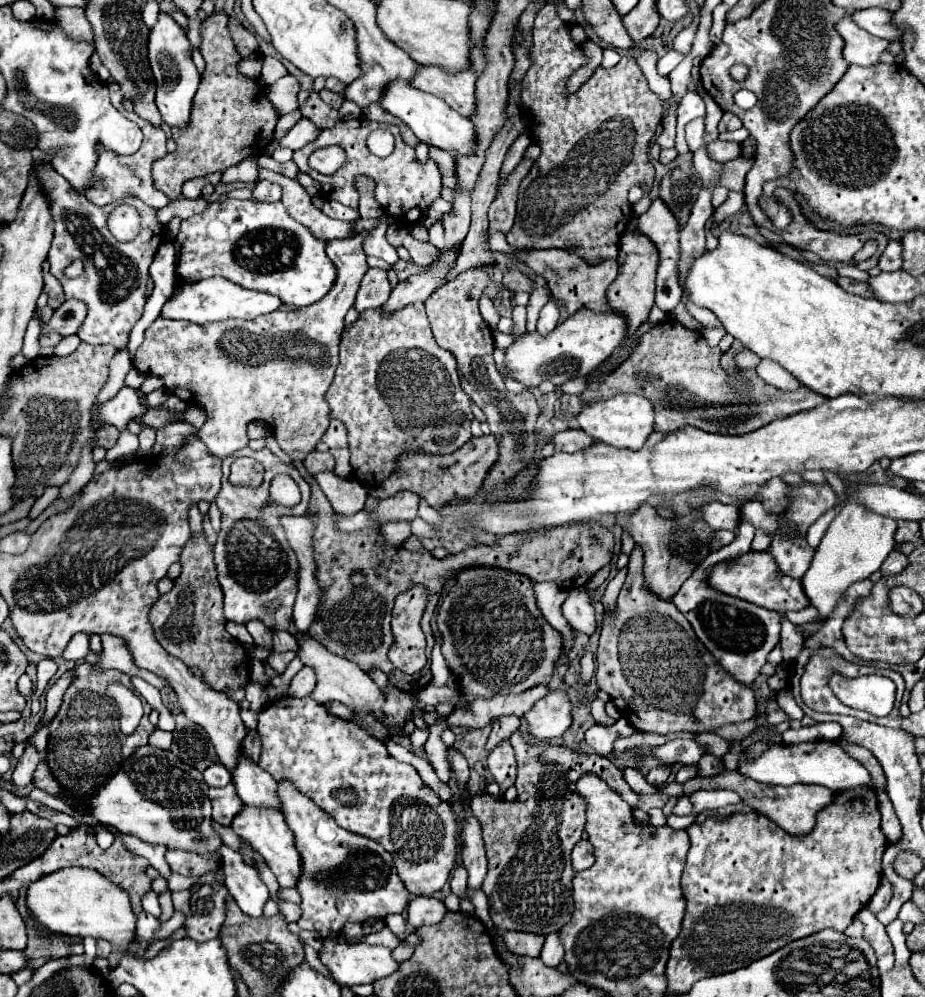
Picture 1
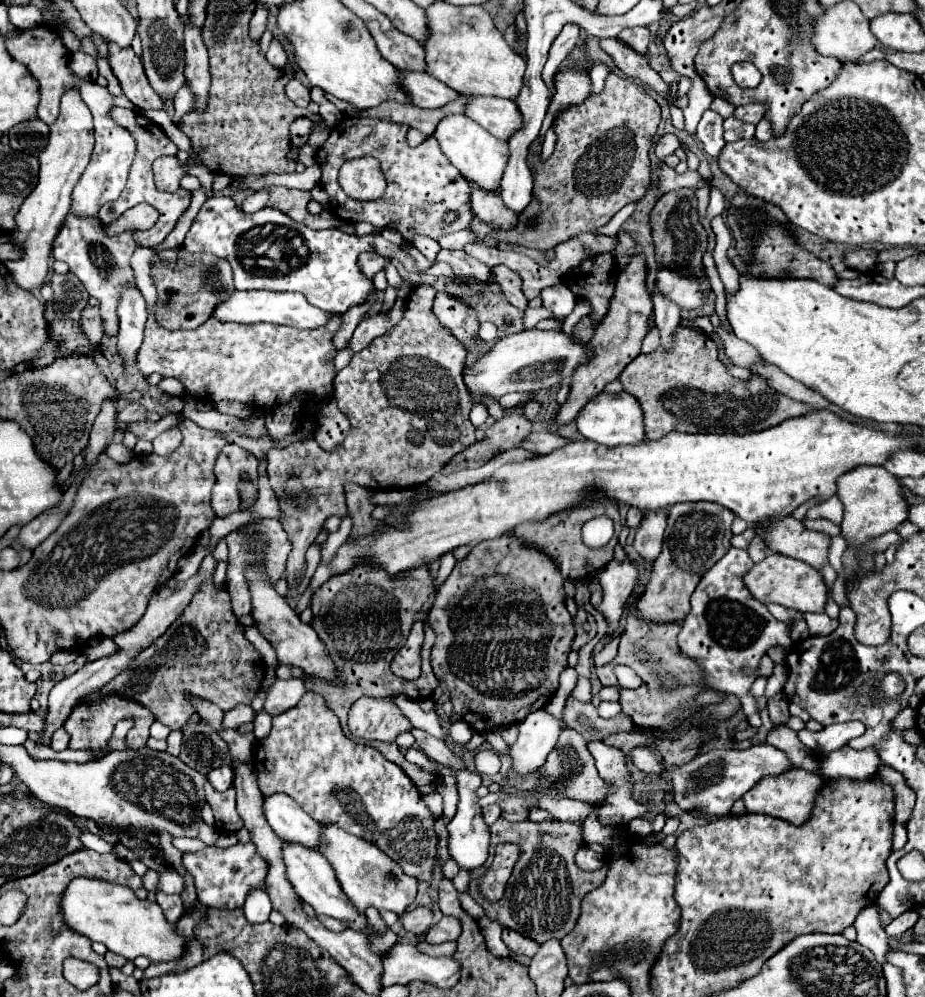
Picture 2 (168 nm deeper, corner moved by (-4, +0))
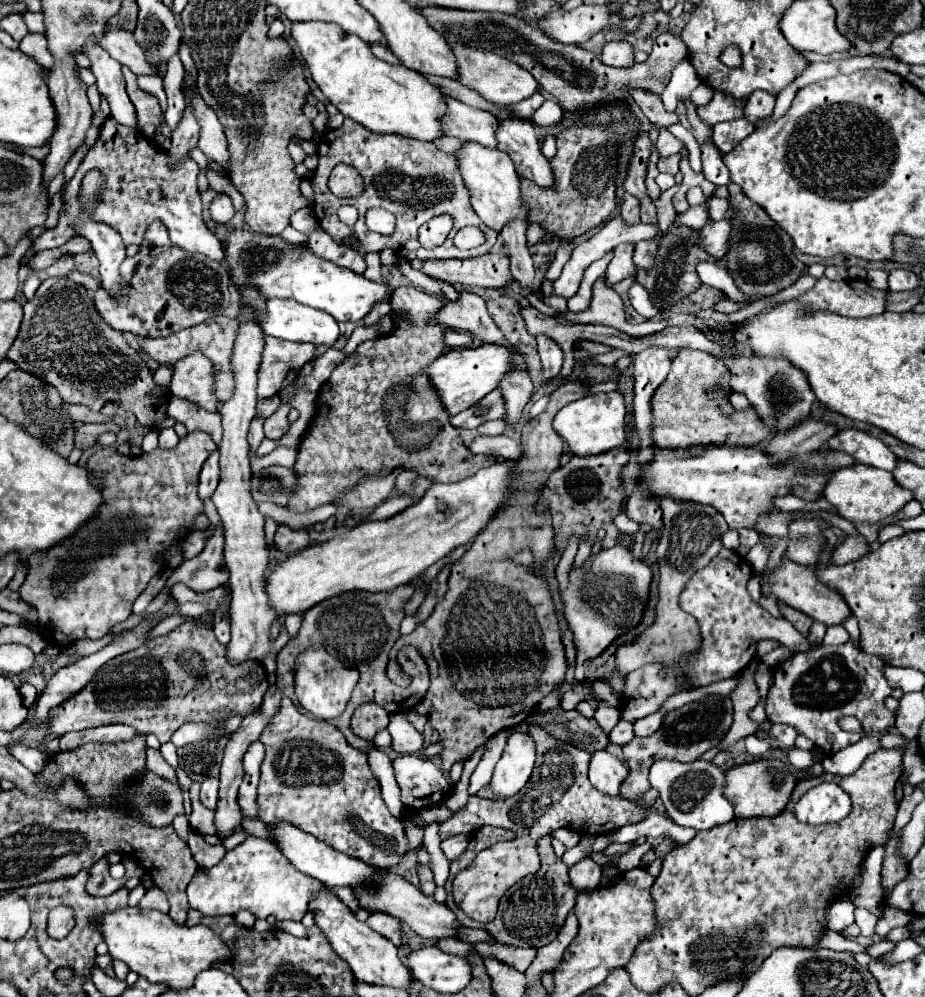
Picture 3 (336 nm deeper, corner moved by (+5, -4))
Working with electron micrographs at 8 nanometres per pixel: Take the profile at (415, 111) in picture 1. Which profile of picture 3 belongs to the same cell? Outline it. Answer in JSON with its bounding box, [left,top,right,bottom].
[457,143,529,233]

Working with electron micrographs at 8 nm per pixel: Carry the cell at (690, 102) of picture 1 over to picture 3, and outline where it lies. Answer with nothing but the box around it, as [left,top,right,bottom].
[701,143,731,185]

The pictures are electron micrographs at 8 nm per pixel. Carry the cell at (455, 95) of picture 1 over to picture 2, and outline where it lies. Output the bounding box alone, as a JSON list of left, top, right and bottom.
[464,95,522,141]

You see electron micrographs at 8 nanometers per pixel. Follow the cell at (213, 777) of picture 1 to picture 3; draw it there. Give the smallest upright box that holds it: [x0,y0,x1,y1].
[201,779,219,809]

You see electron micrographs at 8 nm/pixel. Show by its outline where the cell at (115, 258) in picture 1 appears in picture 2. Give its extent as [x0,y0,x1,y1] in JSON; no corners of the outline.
[52,213,138,337]

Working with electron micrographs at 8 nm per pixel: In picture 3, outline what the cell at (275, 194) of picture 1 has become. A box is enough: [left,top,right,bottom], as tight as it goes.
[211,195,235,225]

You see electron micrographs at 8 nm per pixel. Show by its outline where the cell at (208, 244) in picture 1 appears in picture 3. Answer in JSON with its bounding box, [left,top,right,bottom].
[225,229,393,323]

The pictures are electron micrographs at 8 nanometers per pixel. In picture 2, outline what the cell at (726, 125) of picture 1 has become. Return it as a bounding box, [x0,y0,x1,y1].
[734,103,766,125]

